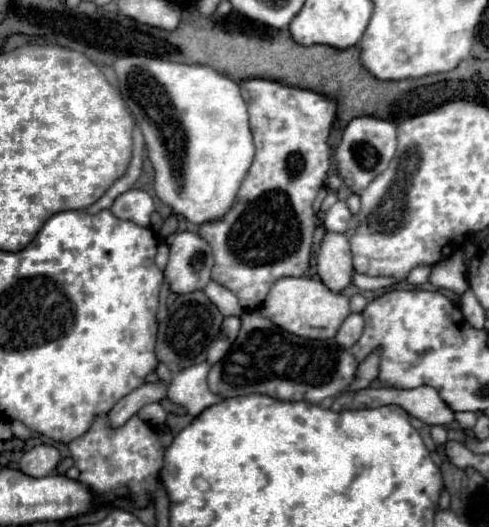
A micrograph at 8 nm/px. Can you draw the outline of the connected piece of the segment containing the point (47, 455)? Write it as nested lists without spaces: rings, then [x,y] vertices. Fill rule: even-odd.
[[[41,444],[41,446],[35,446],[33,450],[25,452],[19,466],[21,466],[23,474],[27,474],[31,478],[43,478],[55,470],[57,462],[59,462],[57,448]]]

